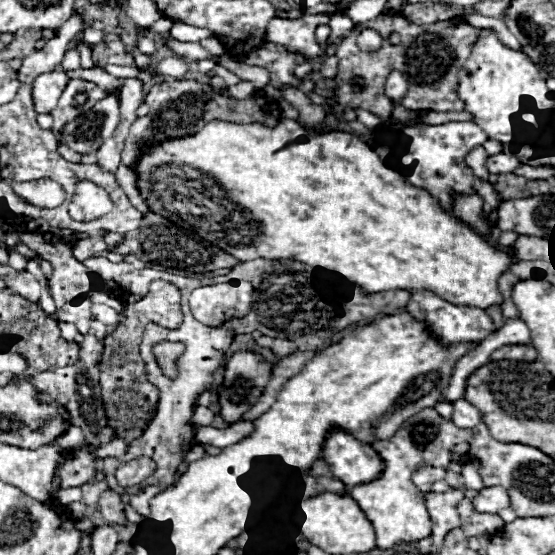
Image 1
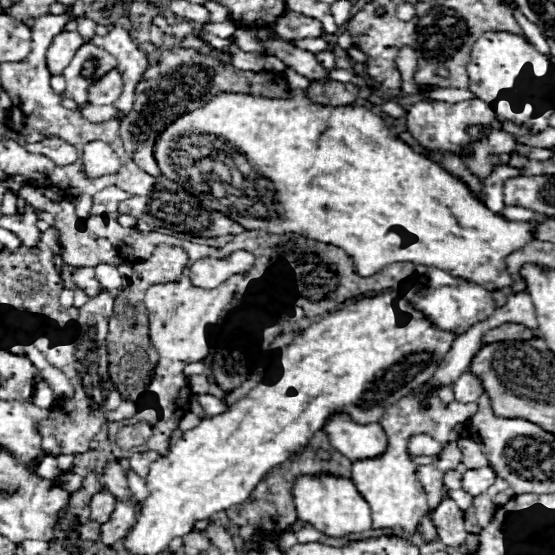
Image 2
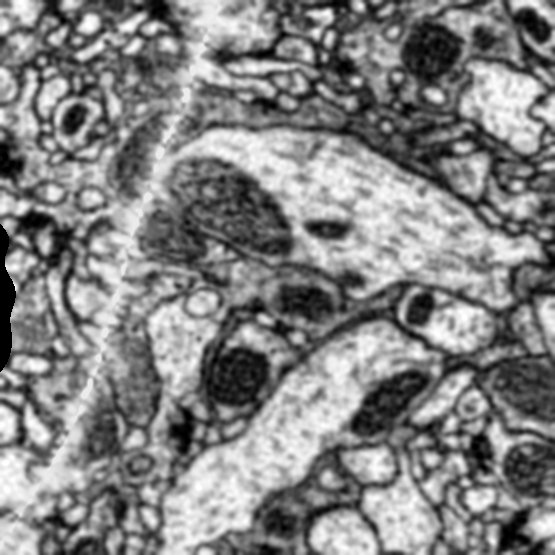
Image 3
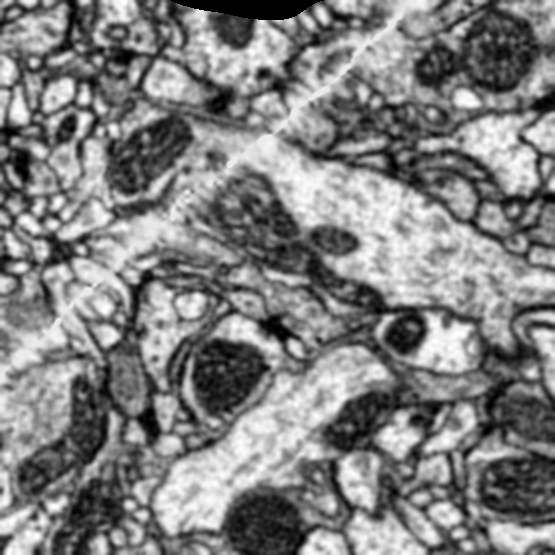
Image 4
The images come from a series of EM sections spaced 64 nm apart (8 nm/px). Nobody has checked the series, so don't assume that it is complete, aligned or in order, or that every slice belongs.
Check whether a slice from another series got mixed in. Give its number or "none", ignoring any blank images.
none

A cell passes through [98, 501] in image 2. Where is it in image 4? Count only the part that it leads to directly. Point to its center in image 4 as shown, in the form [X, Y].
[99, 547]

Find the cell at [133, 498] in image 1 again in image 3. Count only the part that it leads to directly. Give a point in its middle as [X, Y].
[151, 493]

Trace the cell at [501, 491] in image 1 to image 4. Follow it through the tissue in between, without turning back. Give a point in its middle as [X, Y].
[446, 513]

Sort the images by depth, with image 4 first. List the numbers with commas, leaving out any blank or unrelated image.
4, 3, 2, 1

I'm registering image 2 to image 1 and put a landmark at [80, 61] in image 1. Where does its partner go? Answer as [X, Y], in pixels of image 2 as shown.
[93, 23]

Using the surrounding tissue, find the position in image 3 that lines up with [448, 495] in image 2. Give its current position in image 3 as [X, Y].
[456, 513]

